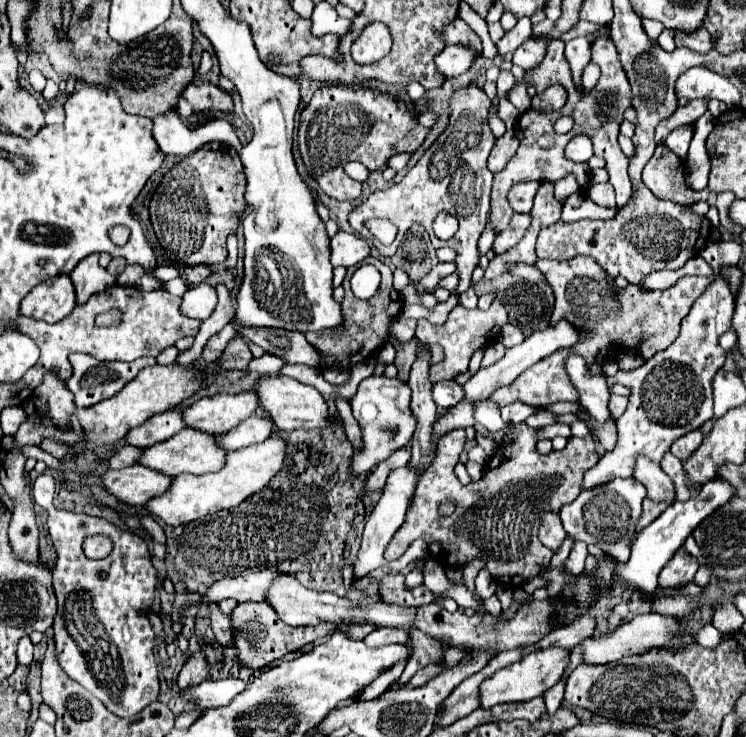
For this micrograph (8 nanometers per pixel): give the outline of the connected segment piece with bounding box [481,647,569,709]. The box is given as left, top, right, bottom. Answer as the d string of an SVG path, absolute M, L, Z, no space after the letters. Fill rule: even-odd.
M561 647L529 651L521 661L511 663L511 667L505 667L501 671L495 671L489 679L485 679L485 683L481 683L481 709L489 709L501 703L523 703L543 695L543 691L547 691L561 679L567 665L569 665L569 651Z

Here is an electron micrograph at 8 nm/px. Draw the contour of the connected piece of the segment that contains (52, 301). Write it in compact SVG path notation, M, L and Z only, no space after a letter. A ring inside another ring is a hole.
M57 275L37 285L21 301L21 315L57 323L75 309L75 289L67 275Z

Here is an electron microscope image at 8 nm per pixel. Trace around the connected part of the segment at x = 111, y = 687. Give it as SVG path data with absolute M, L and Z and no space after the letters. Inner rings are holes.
M51 509L47 517L47 529L51 541L57 549L57 565L53 569L53 589L57 595L57 615L53 623L55 655L61 669L79 685L87 687L93 695L99 695L99 701L117 717L133 717L143 707L153 703L159 695L159 673L153 655L155 633L147 619L147 609L155 597L155 585L159 583L157 571L151 565L145 537L123 531L113 523L83 513L69 513ZM91 535L105 535L111 539L113 549L105 559L89 559L83 553L83 541ZM99 569L107 571L105 579L99 579Z

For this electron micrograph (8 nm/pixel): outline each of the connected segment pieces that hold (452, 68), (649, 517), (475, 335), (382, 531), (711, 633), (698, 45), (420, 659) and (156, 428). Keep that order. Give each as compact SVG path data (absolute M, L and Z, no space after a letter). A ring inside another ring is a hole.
M447 45L445 51L441 51L441 53L435 57L435 63L437 63L437 69L451 79L451 77L457 77L457 75L469 71L469 67L471 67L479 57L481 57L481 53L473 51L473 47Z
M645 499L645 503L643 503L643 513L641 513L641 519L639 519L639 523L637 523L637 529L641 531L643 527L647 527L649 523L653 523L663 511L665 511L665 507L669 507L671 503L667 503L664 501L656 502L653 499Z
M493 301L493 305L487 311L481 311L481 309L465 309L463 305L457 305L457 307L453 307L453 311L449 313L447 321L441 327L433 327L427 319L419 319L417 321L417 333L415 333L415 337L419 341L437 343L445 351L445 359L429 369L431 381L437 383L437 381L443 381L443 379L453 379L459 373L465 373L471 355L475 351L491 345L497 339L501 327L507 325L507 321L509 321L507 319L507 309L499 301Z
M391 469L389 477L387 477L387 485L385 485L385 493L383 497L379 499L379 503L375 505L369 521L367 521L367 527L363 531L363 539L361 539L361 549L357 553L357 559L353 563L353 581L357 583L359 579L363 579L369 571L375 571L381 567L382 574L391 573L397 574L401 569L404 569L411 561L417 558L424 558L425 554L428 555L428 548L422 539L418 539L418 542L408 550L408 558L402 558L402 564L387 564L385 557L385 547L389 545L391 537L395 535L395 531L403 525L405 521L405 513L407 513L407 505L409 505L409 497L413 495L415 487L417 487L417 473L415 471L409 471L409 469Z
M703 625L699 631L691 633L691 637L701 645L701 647L717 647L721 643L723 633L717 631L713 625Z
M701 29L697 33L691 33L691 35L683 35L683 33L677 33L675 35L675 43L679 47L689 47L693 51L701 51L701 53L707 53L711 49L711 35L707 33L707 29Z
M411 631L411 645L413 645L413 657L409 657L407 667L396 682L400 685L407 683L417 669L425 667L427 663L441 663L443 661L443 649L441 643L423 631Z
M171 409L171 411L165 411L165 413L153 415L145 423L141 423L141 427L133 427L133 431L129 431L129 435L125 435L125 443L133 445L133 447L147 449L147 447L151 447L159 441L173 437L181 429L185 429L181 411Z

